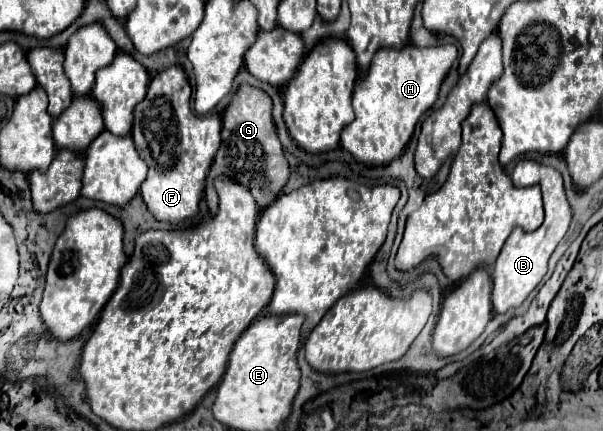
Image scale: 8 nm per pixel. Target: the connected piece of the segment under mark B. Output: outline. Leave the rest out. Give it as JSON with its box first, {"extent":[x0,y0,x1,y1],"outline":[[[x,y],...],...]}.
{"extent":[492,159,572,313],"outline":[[[522,159],[514,167],[512,181],[516,187],[532,187],[532,185],[540,187],[546,217],[544,217],[544,223],[536,231],[524,233],[521,227],[516,227],[510,233],[510,237],[506,239],[506,243],[492,267],[492,285],[494,285],[492,287],[492,305],[494,305],[496,313],[506,313],[510,307],[522,305],[526,301],[526,297],[536,289],[536,285],[546,275],[546,267],[548,267],[548,259],[550,259],[552,251],[566,235],[568,225],[572,221],[572,211],[570,211],[570,205],[568,205],[568,199],[564,193],[562,175],[556,169],[540,165],[530,159]]]}

